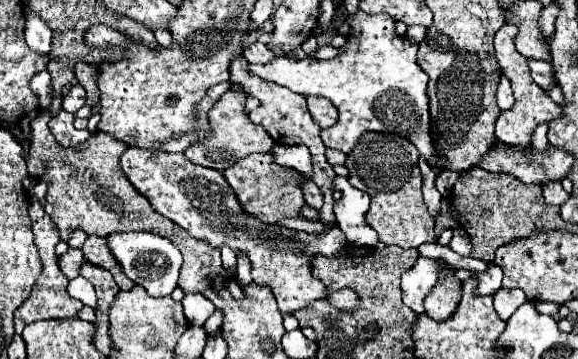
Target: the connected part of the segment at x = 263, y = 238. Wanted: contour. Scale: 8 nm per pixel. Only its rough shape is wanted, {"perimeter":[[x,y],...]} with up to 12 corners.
{"perimeter":[[128,148],[120,168],[154,210],[246,254],[282,314],[328,294],[310,260],[338,226],[262,224],[220,170]]}

